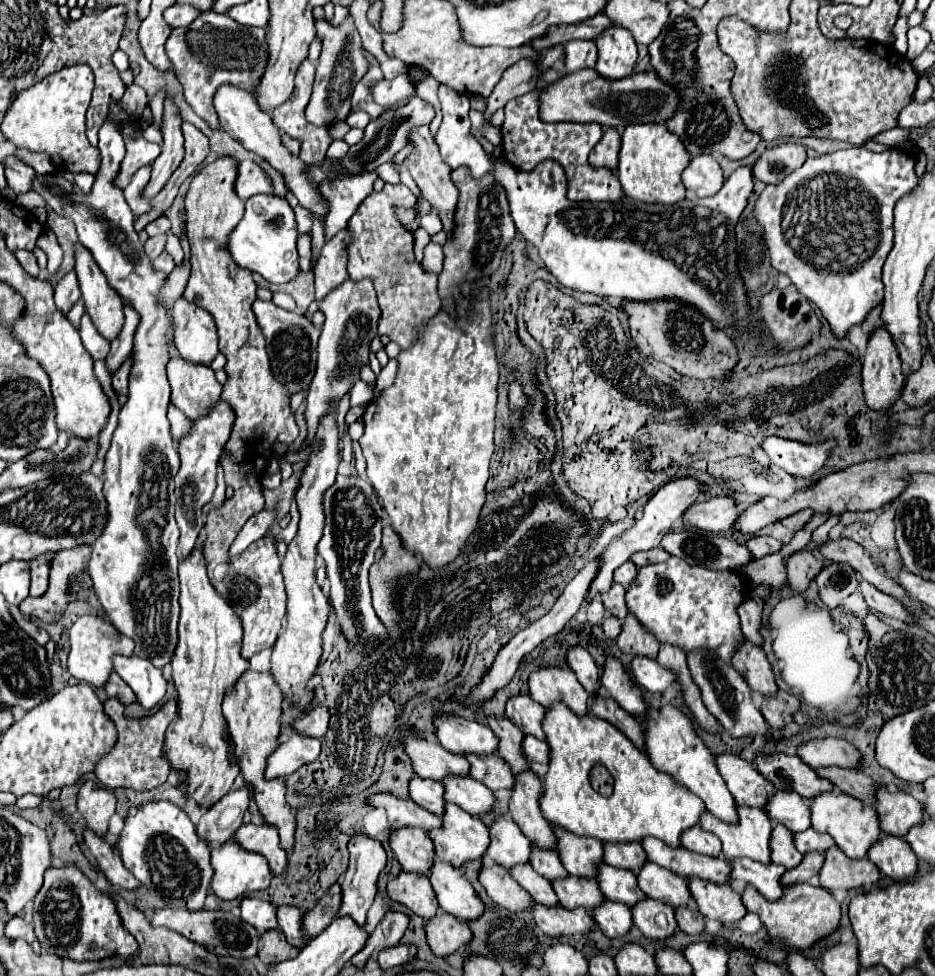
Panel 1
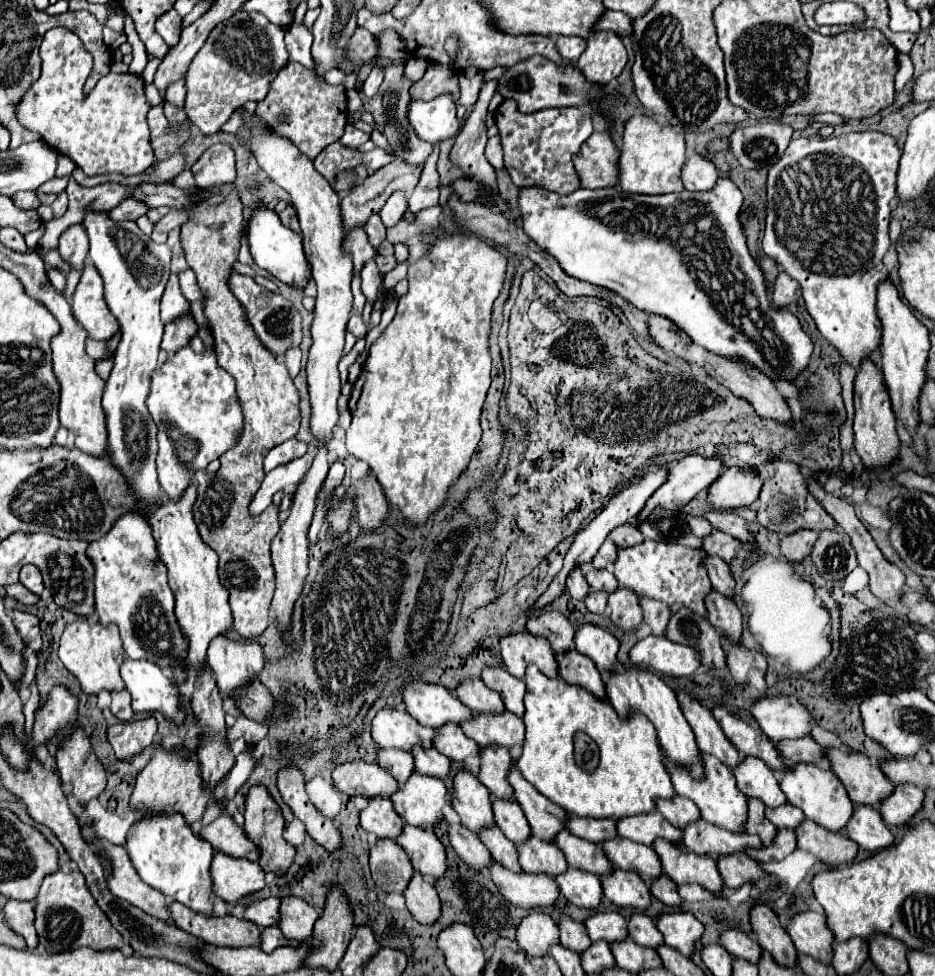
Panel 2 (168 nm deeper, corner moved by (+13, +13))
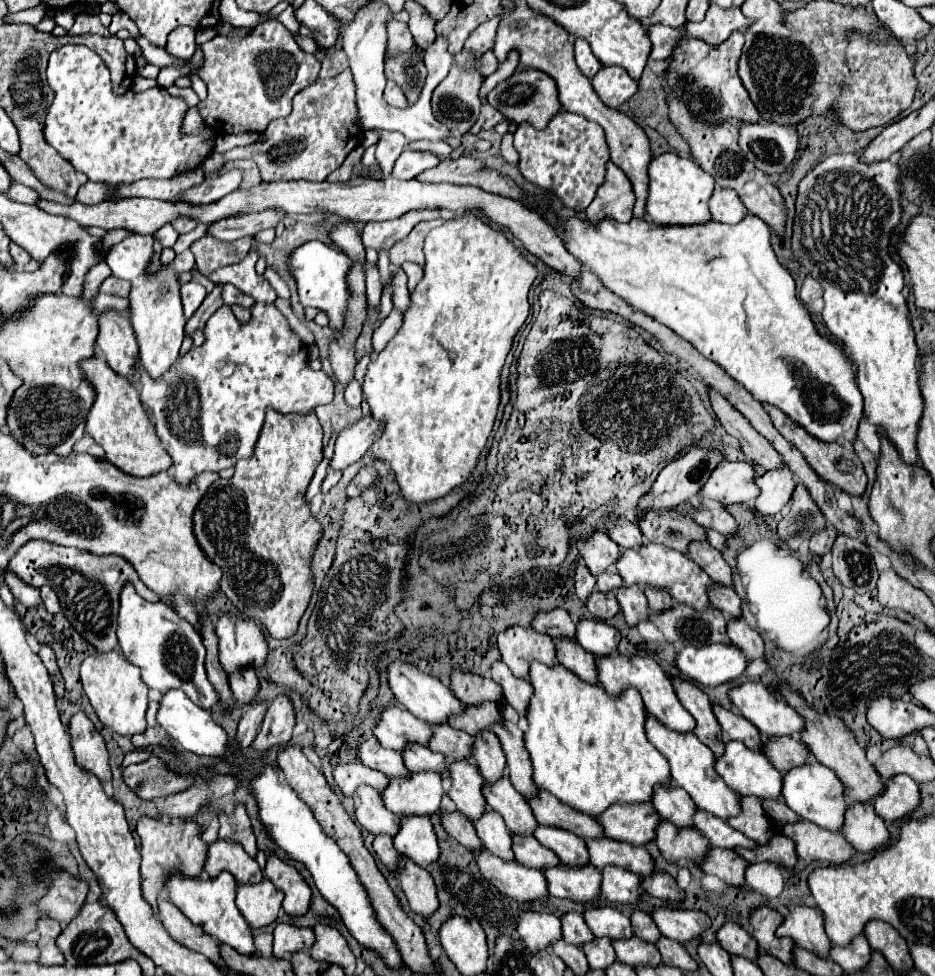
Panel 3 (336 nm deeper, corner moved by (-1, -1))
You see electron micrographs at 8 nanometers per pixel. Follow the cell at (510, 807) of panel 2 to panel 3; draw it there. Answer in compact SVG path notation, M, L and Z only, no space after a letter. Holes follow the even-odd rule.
M503 776L493 784L485 782L483 796L487 800L487 806L491 806L495 812L503 816L511 832L531 834L531 828L535 828L537 820L535 816L531 816L531 808L527 808L527 800L519 796L519 792L509 782L509 776Z

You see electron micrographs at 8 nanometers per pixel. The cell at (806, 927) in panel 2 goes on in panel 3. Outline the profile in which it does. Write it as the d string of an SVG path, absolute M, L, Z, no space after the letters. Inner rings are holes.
M805 904L789 906L789 914L785 916L783 924L777 928L777 936L789 936L795 940L797 946L821 954L823 958L827 956L827 948L831 948L831 942L823 932L821 912Z

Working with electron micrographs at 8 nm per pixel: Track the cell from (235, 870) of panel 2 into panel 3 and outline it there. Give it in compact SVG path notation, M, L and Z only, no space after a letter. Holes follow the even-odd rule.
M271 880L237 886L237 908L253 930L267 928L277 920L283 898L283 892L277 890Z

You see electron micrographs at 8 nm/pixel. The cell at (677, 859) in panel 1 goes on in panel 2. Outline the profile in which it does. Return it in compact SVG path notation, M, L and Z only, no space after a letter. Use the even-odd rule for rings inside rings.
M653 810L653 814L621 818L621 822L617 822L617 832L621 834L621 838L629 838L645 846L653 846L653 842L659 838L671 844L681 844L681 830L665 822L665 818L661 818L657 810Z

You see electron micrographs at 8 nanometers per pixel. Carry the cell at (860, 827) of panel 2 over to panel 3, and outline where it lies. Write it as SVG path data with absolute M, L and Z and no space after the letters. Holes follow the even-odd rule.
M855 802L847 806L841 832L859 852L875 852L879 846L889 842L887 826L875 814L871 802Z

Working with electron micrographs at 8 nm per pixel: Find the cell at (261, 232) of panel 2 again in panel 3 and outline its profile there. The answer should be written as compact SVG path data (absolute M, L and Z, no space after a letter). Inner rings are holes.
M307 242L299 246L289 260L289 268L297 280L299 290L299 302L301 306L313 306L329 316L329 326L335 332L343 330L345 324L345 312L347 312L347 300L349 300L349 284L347 284L347 272L351 270L351 258L345 252L335 250L333 246L327 246L323 242Z

